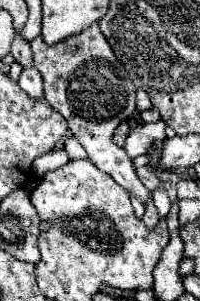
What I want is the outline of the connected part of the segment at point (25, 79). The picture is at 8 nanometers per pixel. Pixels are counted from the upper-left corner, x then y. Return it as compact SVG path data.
M28 67L20 75L20 87L34 99L44 97L44 87L42 87L42 75L38 75L38 69Z

